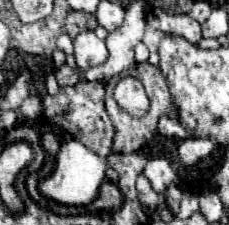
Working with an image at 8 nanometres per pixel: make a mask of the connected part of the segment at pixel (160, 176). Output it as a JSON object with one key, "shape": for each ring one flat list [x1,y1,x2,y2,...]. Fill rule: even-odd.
{"shape":[[147,160,143,174,149,178,153,190,159,194,165,192,165,188,175,182,175,172,171,164,167,164,167,160]]}

